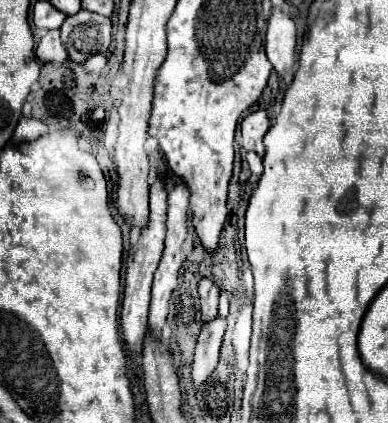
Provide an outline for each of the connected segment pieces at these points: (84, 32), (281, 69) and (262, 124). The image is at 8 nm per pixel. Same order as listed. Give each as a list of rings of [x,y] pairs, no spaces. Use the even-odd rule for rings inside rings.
[[[79,10],[63,22],[61,40],[73,62],[85,62],[91,54],[105,54],[111,44],[111,18]]]
[[[277,6],[271,10],[267,28],[267,58],[285,84],[293,80],[295,66],[295,22]]]
[[[255,110],[255,112],[247,114],[241,122],[243,148],[263,154],[263,136],[267,130],[269,130],[269,118],[267,118],[265,110]]]

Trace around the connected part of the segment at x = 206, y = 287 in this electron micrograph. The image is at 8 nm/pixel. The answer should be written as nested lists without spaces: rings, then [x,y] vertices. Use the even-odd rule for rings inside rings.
[[[201,278],[201,282],[199,282],[199,296],[201,296],[203,322],[209,322],[209,320],[213,320],[217,316],[219,286],[211,278]]]

